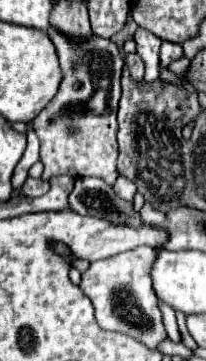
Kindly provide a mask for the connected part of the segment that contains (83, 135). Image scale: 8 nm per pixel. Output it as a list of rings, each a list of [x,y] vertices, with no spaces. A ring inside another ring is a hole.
[[[48,29],[48,35],[56,45],[64,79],[58,93],[32,121],[34,131],[40,139],[40,161],[44,163],[42,179],[50,179],[52,175],[92,175],[104,179],[108,185],[114,185],[114,181],[118,179],[116,111],[120,101],[120,75],[124,65],[118,47],[112,41],[96,35],[94,41],[86,41],[86,45],[70,45],[64,37],[58,37],[54,29]],[[98,91],[104,95],[104,105],[100,105],[100,109],[90,105],[90,99],[94,99]]]

